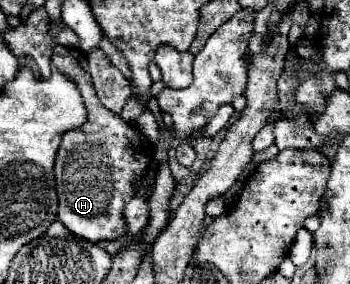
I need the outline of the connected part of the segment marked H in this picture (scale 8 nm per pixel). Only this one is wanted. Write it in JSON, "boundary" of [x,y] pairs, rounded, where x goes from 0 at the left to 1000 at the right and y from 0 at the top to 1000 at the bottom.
{"boundary":[[[157,162],[151,211],[169,254],[220,296],[249,373],[249,430],[180,472],[157,556],[157,641],[169,690],[163,768],[191,796],[191,810],[266,859],[289,845],[334,845],[357,824],[346,739],[357,704],[386,683],[374,627],[403,620],[426,592],[431,500],[391,451],[351,430],[346,408],[289,373],[260,289],[243,183],[203,183],[203,169]]]}

